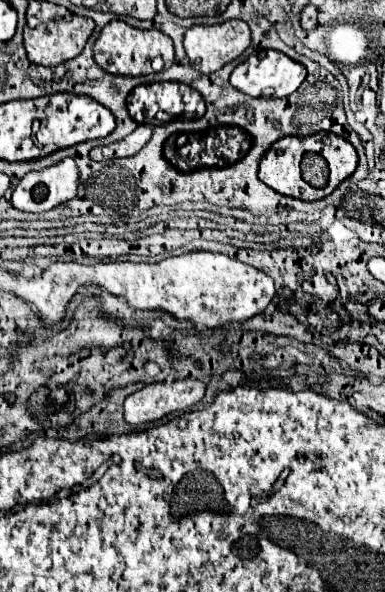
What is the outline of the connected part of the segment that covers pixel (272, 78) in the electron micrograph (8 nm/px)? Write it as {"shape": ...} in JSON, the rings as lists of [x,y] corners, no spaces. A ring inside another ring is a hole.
{"shape":[[[257,50],[231,72],[229,82],[233,88],[237,88],[239,92],[253,96],[253,98],[287,98],[301,86],[305,76],[307,76],[307,70],[299,62],[285,56],[283,52]]]}

